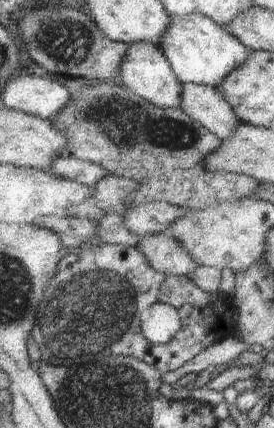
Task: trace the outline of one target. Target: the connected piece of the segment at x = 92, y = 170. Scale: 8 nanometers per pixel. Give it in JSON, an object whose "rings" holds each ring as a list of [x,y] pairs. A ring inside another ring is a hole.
{"rings":[[[62,156],[49,169],[53,174],[64,176],[66,179],[77,181],[85,186],[95,186],[97,181],[107,177],[107,171],[95,163],[79,160],[72,156]]]}

